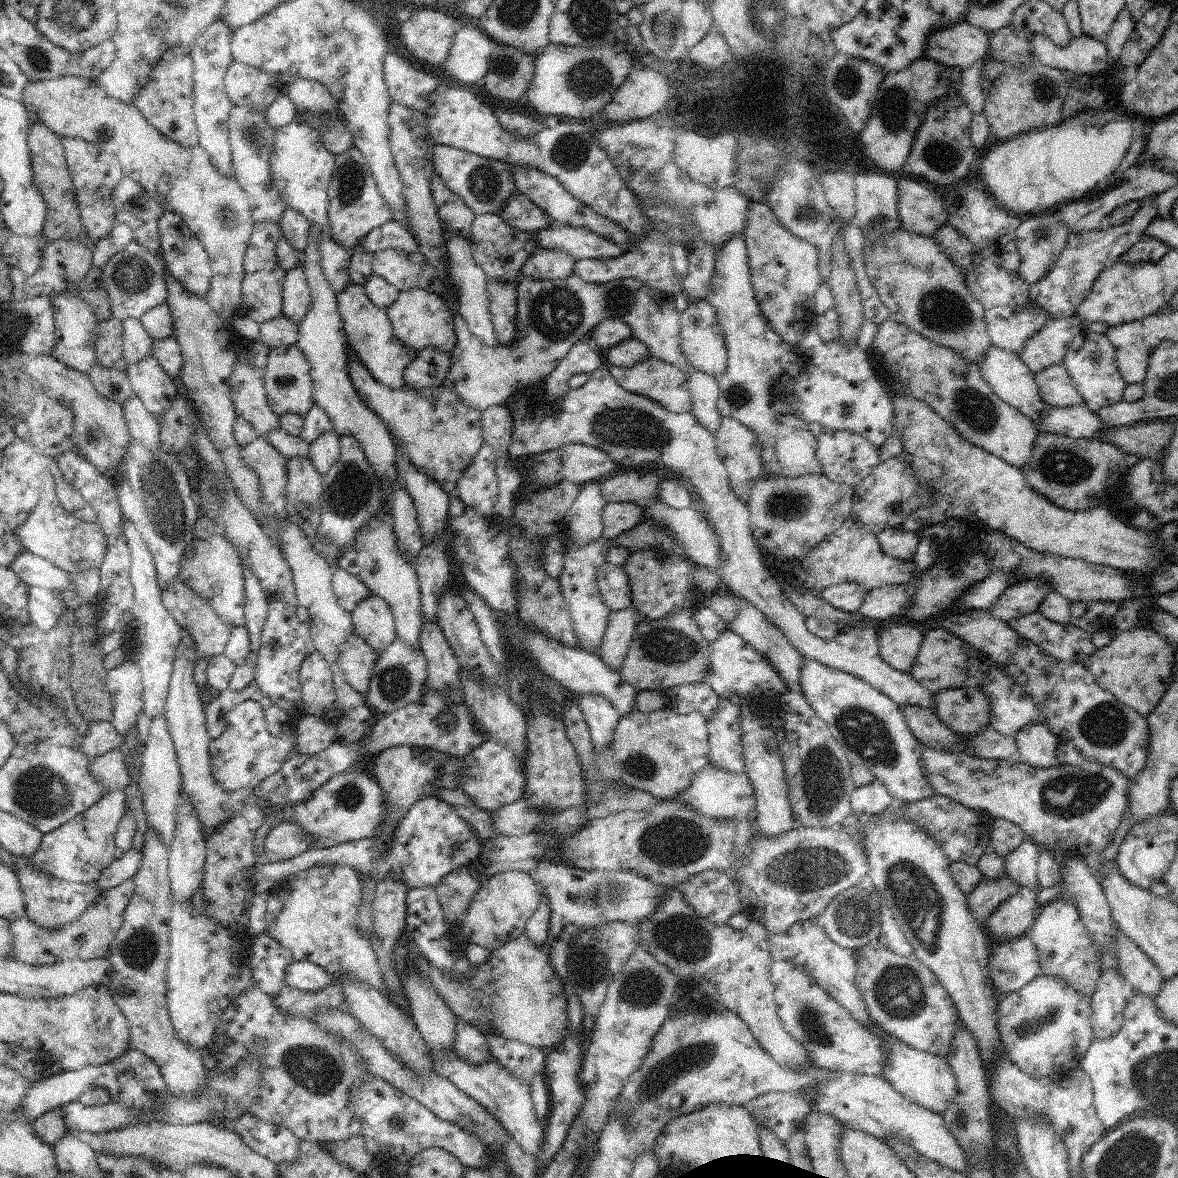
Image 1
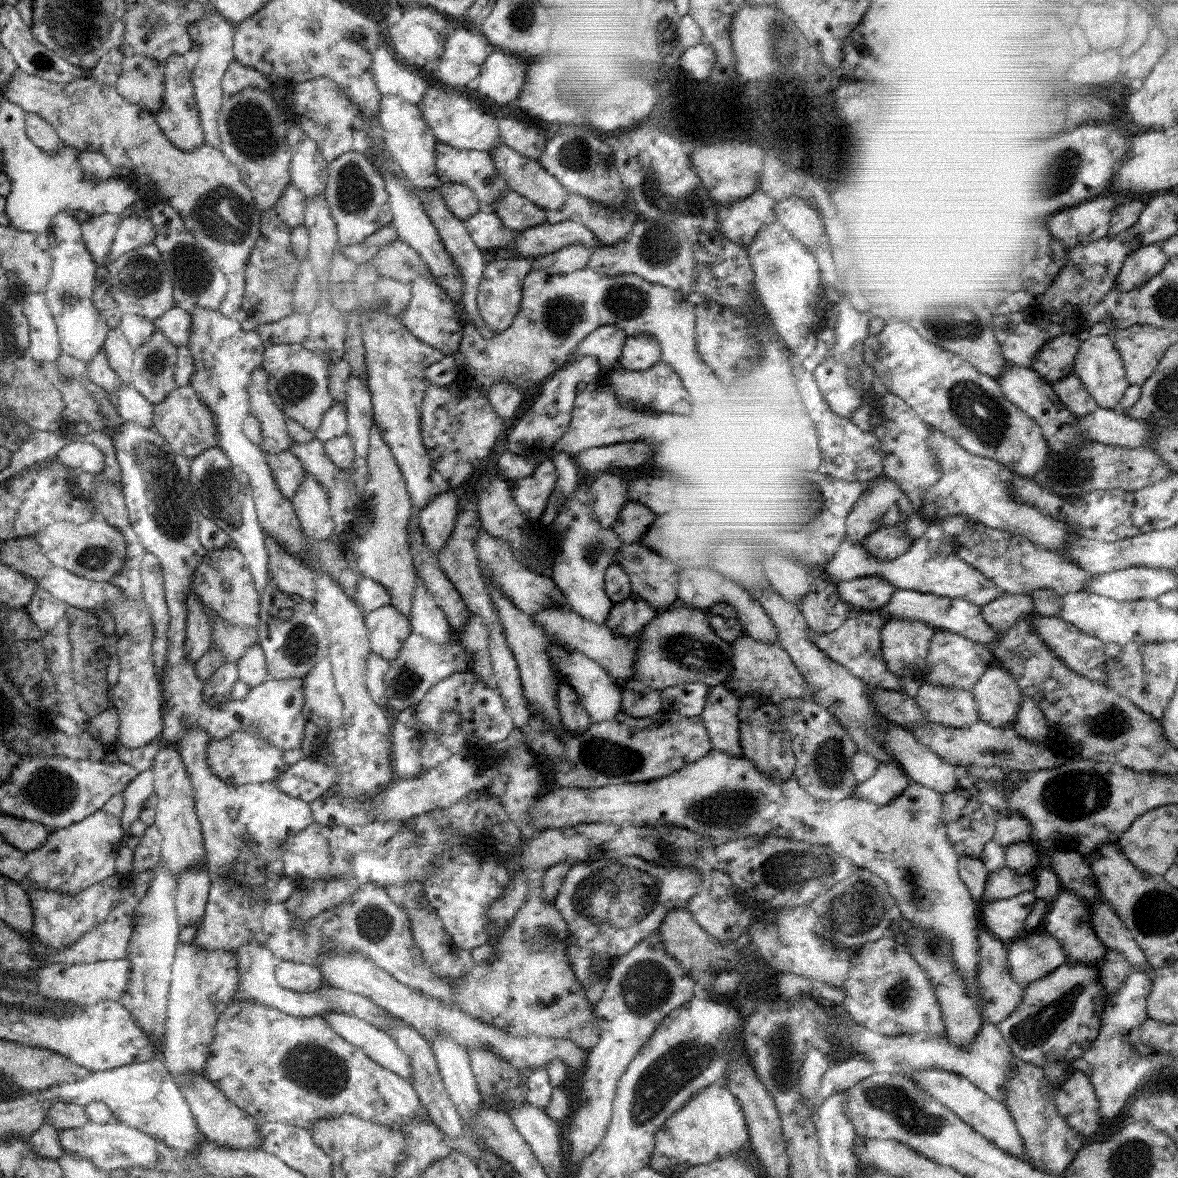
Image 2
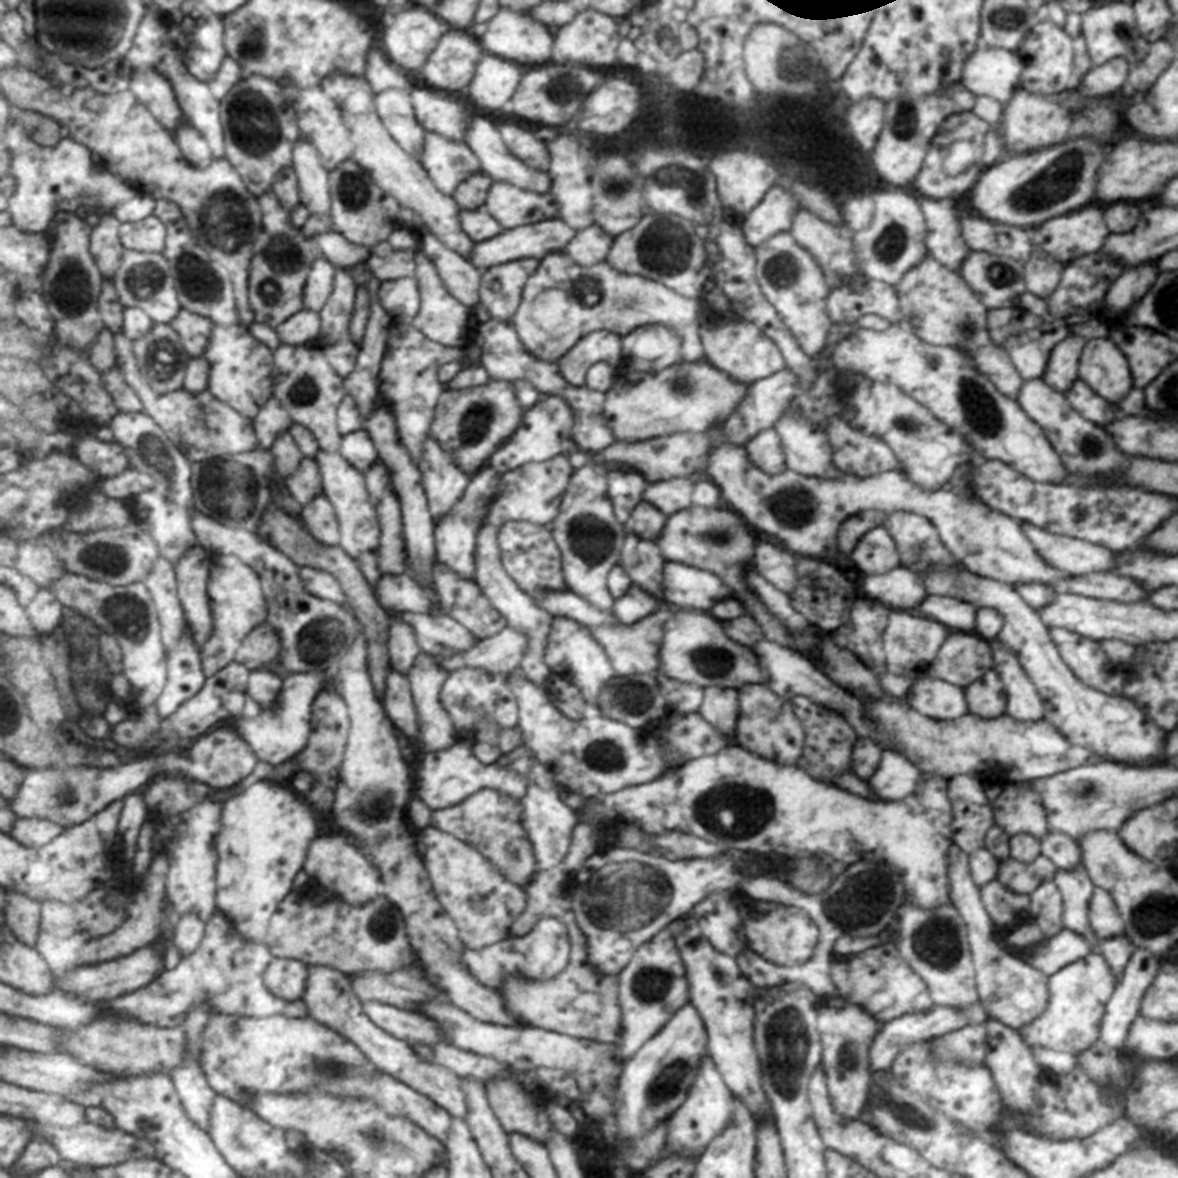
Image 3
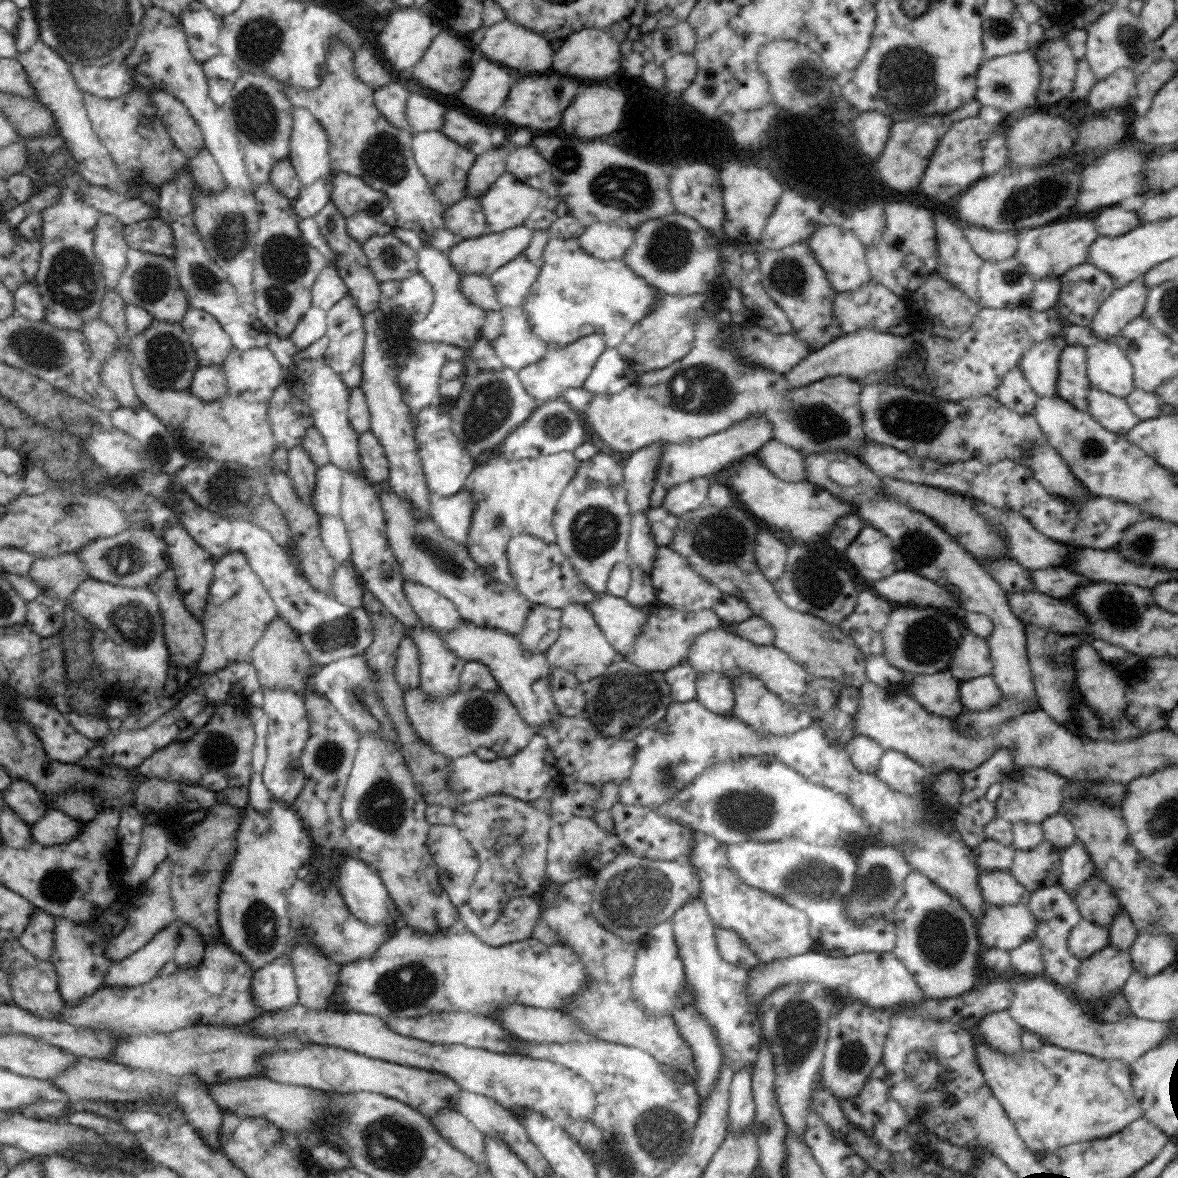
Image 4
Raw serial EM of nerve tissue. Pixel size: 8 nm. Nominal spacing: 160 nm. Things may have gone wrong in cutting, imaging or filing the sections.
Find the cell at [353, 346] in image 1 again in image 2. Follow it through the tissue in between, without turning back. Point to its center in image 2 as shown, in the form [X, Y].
[396, 364]

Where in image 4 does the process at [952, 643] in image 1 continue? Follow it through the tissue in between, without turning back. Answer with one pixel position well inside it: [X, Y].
[972, 660]

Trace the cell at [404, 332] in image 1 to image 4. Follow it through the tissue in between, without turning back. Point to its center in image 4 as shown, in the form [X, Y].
[453, 320]

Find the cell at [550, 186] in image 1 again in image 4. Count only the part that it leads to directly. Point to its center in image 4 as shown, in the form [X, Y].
[460, 126]

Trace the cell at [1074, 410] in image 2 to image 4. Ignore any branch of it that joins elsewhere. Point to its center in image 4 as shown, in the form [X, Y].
[1111, 412]

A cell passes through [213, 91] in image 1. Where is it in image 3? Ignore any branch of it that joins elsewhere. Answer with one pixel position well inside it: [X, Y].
[206, 61]

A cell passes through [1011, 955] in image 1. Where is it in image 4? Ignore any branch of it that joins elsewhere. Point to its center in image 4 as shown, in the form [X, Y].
[1088, 939]

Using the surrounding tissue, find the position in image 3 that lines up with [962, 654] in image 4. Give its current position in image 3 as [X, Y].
[962, 654]

